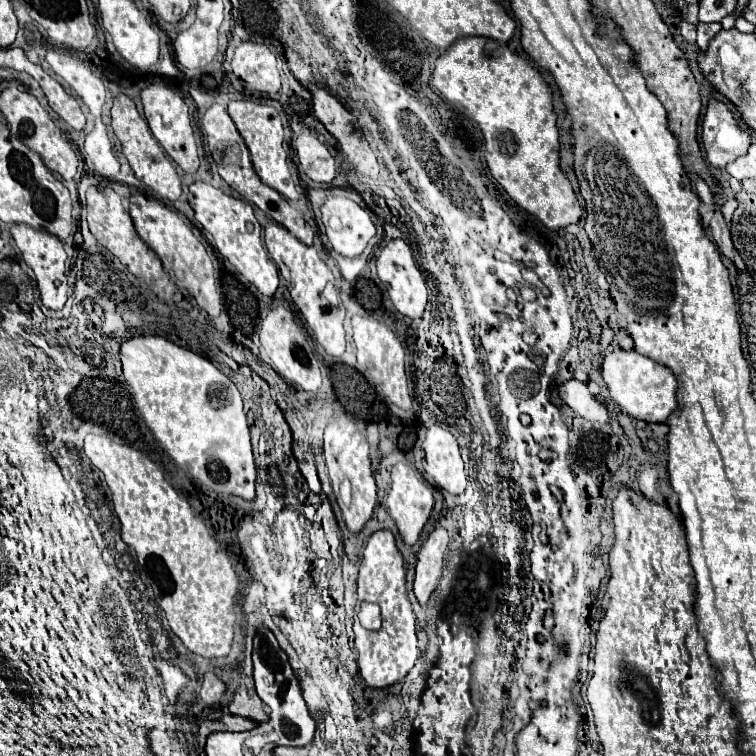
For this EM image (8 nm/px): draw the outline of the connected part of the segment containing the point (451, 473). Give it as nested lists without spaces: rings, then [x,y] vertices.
[[[430,426],[422,450],[426,454],[424,468],[432,484],[450,494],[462,494],[468,480],[464,474],[464,462],[460,458],[456,438],[440,426]]]

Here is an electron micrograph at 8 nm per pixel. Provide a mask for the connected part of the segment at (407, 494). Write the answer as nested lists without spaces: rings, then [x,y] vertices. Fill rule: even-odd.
[[[398,462],[392,468],[392,488],[388,492],[386,506],[398,526],[398,532],[402,534],[404,542],[408,546],[412,546],[418,542],[420,532],[422,532],[424,524],[428,522],[430,512],[434,508],[434,488],[424,480],[424,476],[418,472],[418,468],[412,462]]]

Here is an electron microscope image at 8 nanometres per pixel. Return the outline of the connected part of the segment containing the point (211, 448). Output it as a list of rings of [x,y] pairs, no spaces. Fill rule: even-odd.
[[[134,336],[126,340],[120,346],[120,360],[124,380],[132,388],[134,406],[166,454],[184,472],[188,472],[194,482],[206,486],[208,490],[254,500],[256,466],[250,446],[250,430],[238,388],[210,360],[186,348],[180,348],[162,336]]]

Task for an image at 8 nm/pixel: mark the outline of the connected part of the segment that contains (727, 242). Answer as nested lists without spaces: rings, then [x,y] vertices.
[[[720,210],[714,212],[712,222],[710,222],[710,230],[712,230],[712,238],[714,238],[714,244],[718,246],[720,254],[724,254],[738,270],[746,270],[744,262],[734,252],[734,246],[732,246],[732,240],[730,240],[730,226],[724,220],[724,216],[722,216]]]

